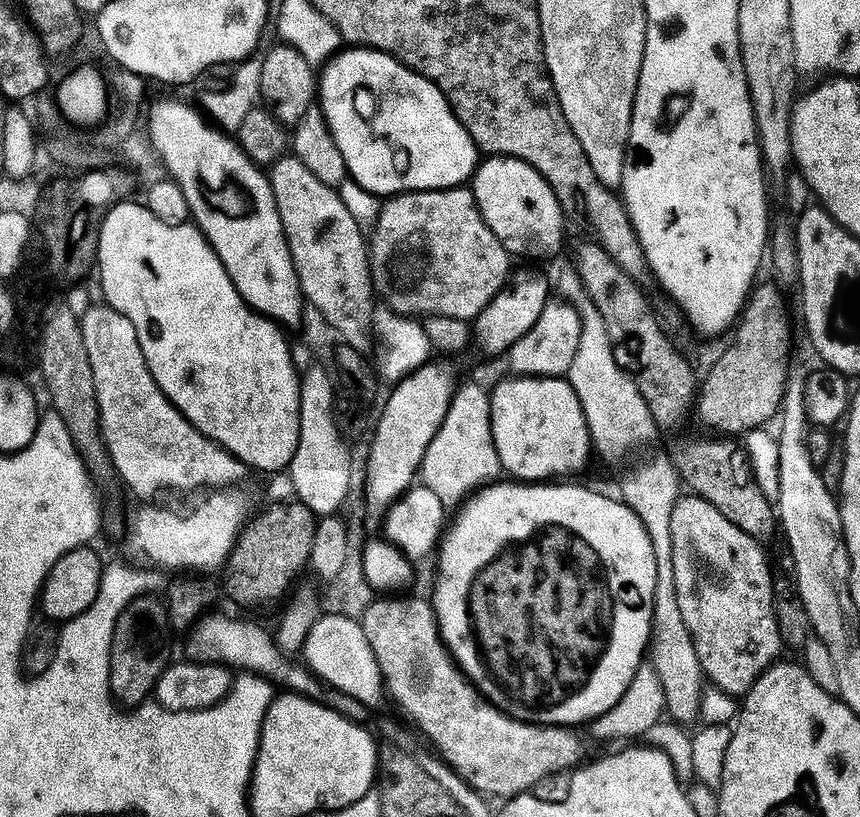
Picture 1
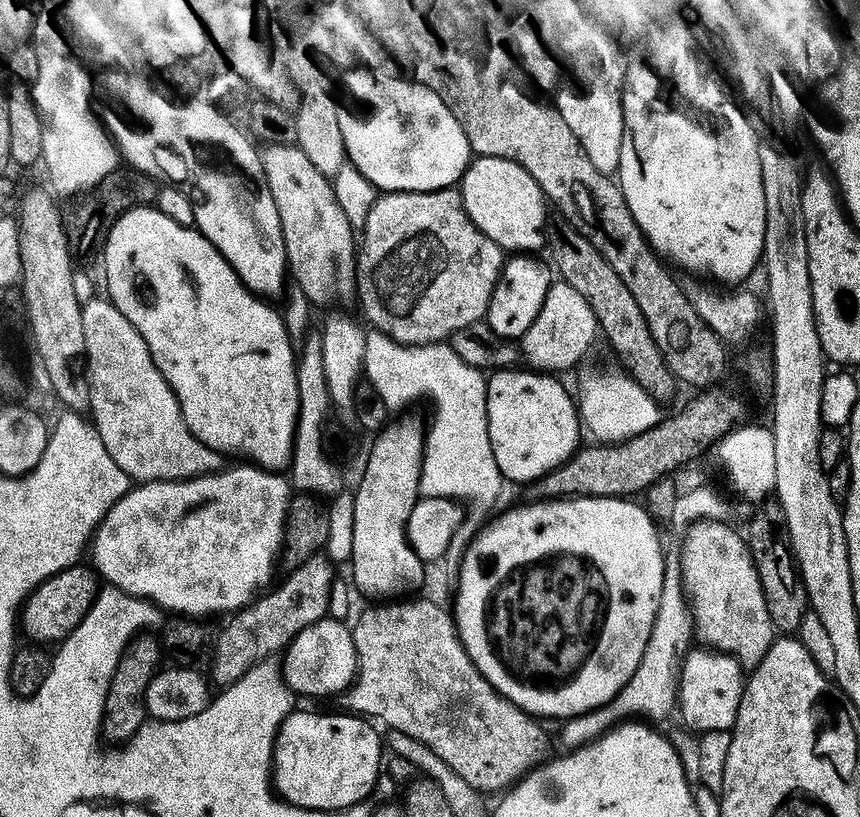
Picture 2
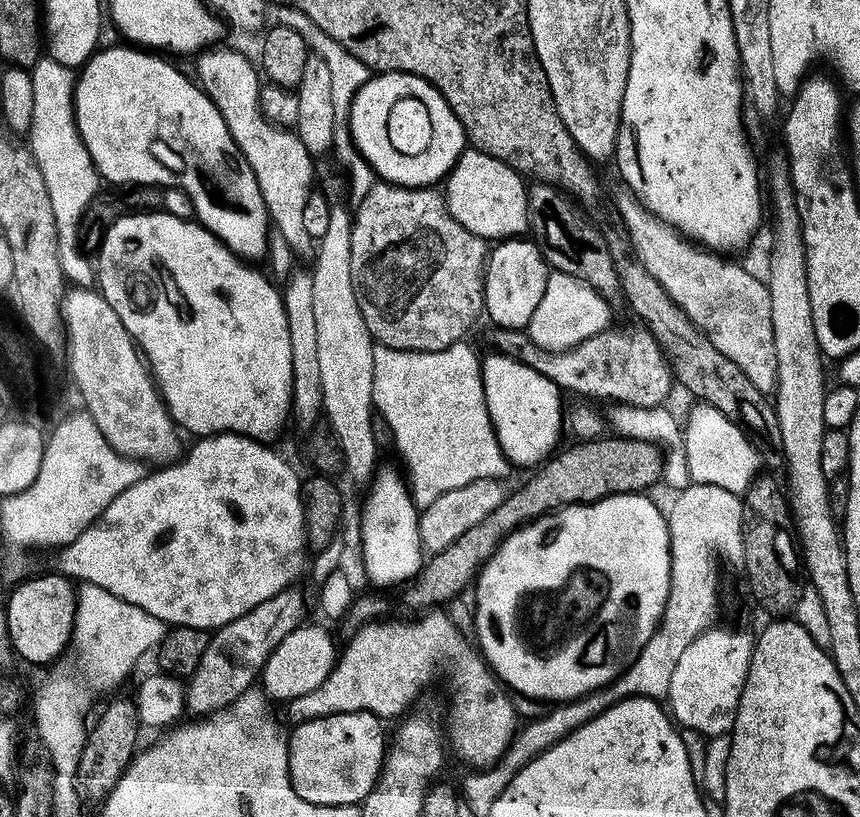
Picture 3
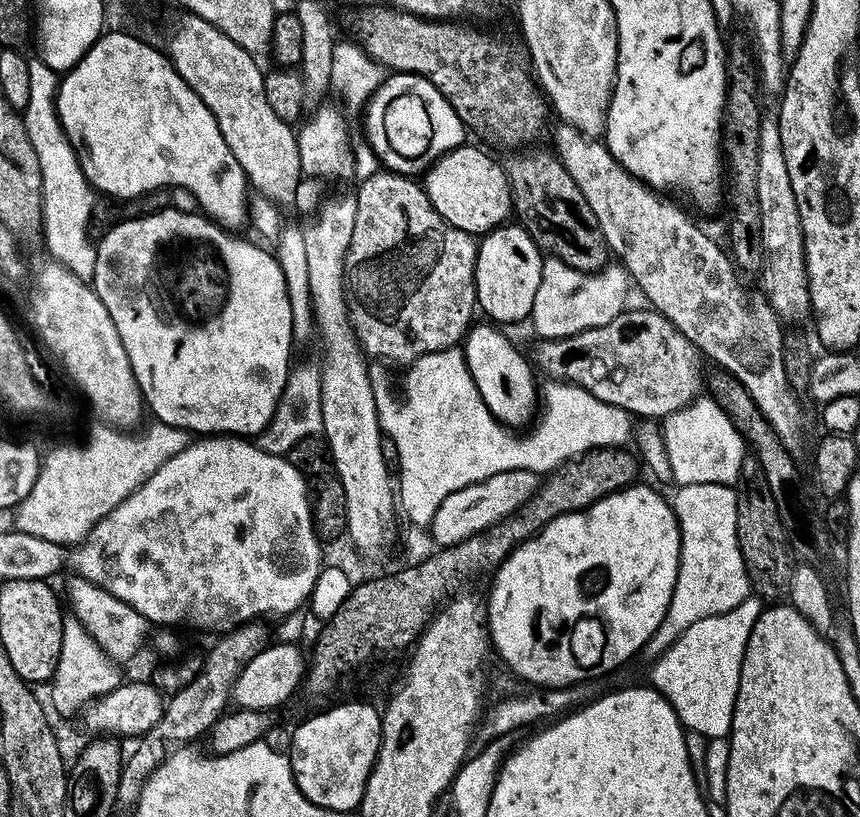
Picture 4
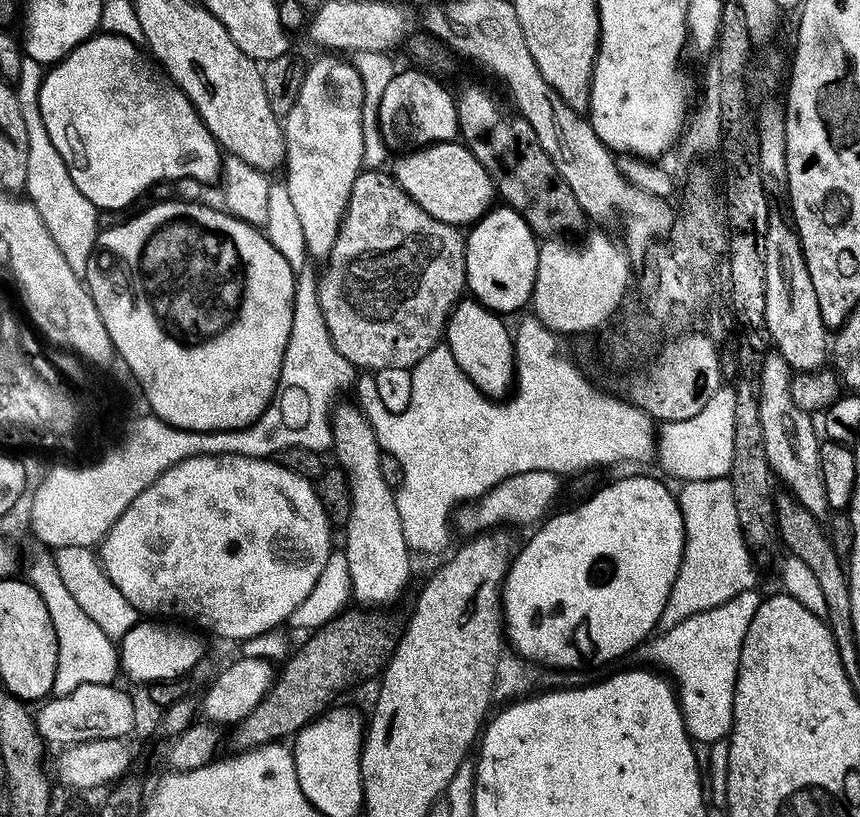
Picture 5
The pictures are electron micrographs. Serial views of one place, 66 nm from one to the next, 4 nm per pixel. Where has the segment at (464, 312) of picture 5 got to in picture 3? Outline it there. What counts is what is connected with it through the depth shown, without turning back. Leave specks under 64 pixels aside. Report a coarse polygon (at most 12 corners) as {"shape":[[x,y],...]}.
{"shape":[[492,352],[480,377],[509,465],[557,451],[562,390]]}

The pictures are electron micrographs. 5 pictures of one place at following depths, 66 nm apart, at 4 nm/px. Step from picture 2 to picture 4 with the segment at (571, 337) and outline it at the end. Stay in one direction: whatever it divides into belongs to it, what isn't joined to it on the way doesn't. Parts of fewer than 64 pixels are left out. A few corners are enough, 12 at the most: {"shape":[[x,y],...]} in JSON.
{"shape":[[545,259],[530,324],[561,340],[625,311],[627,271]]}

